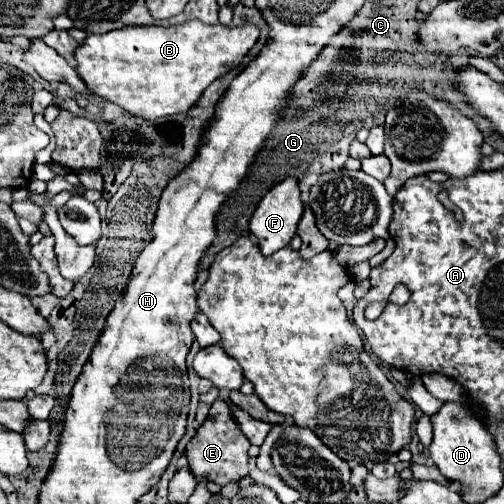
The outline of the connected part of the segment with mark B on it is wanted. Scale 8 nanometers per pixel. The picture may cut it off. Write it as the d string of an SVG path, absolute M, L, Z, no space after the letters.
M185 21L173 27L123 27L109 31L105 35L89 35L85 43L75 51L77 73L85 81L91 93L127 109L129 113L143 119L159 119L175 113L189 111L199 103L201 93L219 77L239 67L243 57L259 39L259 29L253 25L227 27L227 25L207 25L201 21Z

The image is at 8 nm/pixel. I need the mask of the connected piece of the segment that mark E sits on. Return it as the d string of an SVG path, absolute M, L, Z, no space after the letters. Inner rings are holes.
M219 397L213 403L209 417L197 429L195 437L187 443L187 449L185 449L193 475L207 477L207 479L215 481L217 485L227 485L229 481L239 481L239 479L247 477L247 471L249 471L247 469L247 463L249 463L247 449L251 447L251 443L239 431L239 425L235 425L235 419L231 419L231 407L227 407L227 403L229 401L225 397Z

